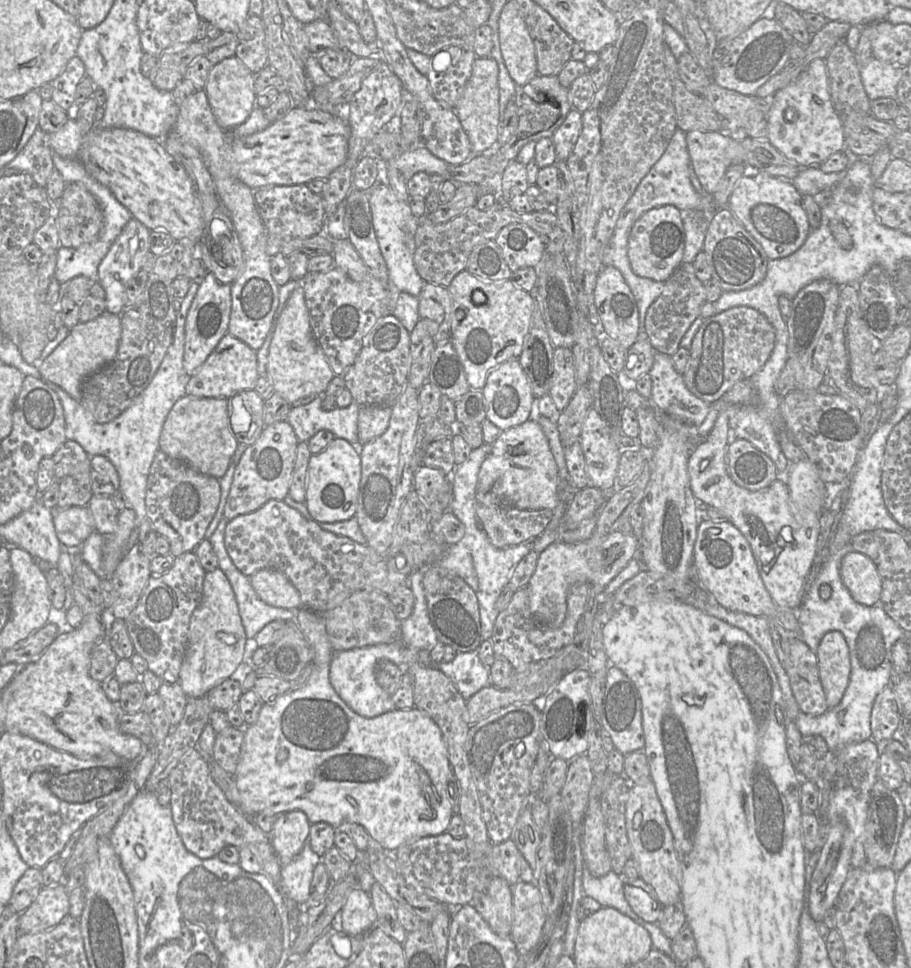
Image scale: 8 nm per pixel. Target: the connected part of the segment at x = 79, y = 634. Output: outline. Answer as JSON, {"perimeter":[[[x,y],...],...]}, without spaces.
{"perimeter":[[[107,612],[84,615],[78,628],[60,633],[40,657],[20,666],[1,692],[7,702],[5,730],[31,737],[48,746],[82,759],[115,754],[129,761],[137,759],[147,746],[137,737],[119,729],[118,720],[125,713],[118,703],[110,701],[101,683],[90,674],[94,646],[106,638]]]}

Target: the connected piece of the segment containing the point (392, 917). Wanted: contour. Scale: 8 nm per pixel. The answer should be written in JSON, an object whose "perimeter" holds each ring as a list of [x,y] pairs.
{"perimeter":[[[378,882],[373,884],[370,896],[377,914],[376,925],[395,941],[403,944],[408,933],[398,919],[396,903]]]}

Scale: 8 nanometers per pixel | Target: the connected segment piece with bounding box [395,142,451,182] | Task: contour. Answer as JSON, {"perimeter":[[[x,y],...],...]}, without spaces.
{"perimeter":[[[422,143],[416,148],[404,151],[396,160],[395,166],[408,182],[416,173],[425,172],[428,175],[439,174],[445,180],[451,180],[448,164],[434,156]]]}

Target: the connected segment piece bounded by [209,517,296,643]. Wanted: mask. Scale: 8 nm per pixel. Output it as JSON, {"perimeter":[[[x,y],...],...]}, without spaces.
{"perimeter":[[[223,517],[209,541],[217,556],[218,568],[224,572],[234,591],[246,637],[253,643],[257,633],[271,621],[295,620],[296,610],[274,607],[259,598],[250,578],[236,568],[226,551],[224,535],[228,522]]]}

